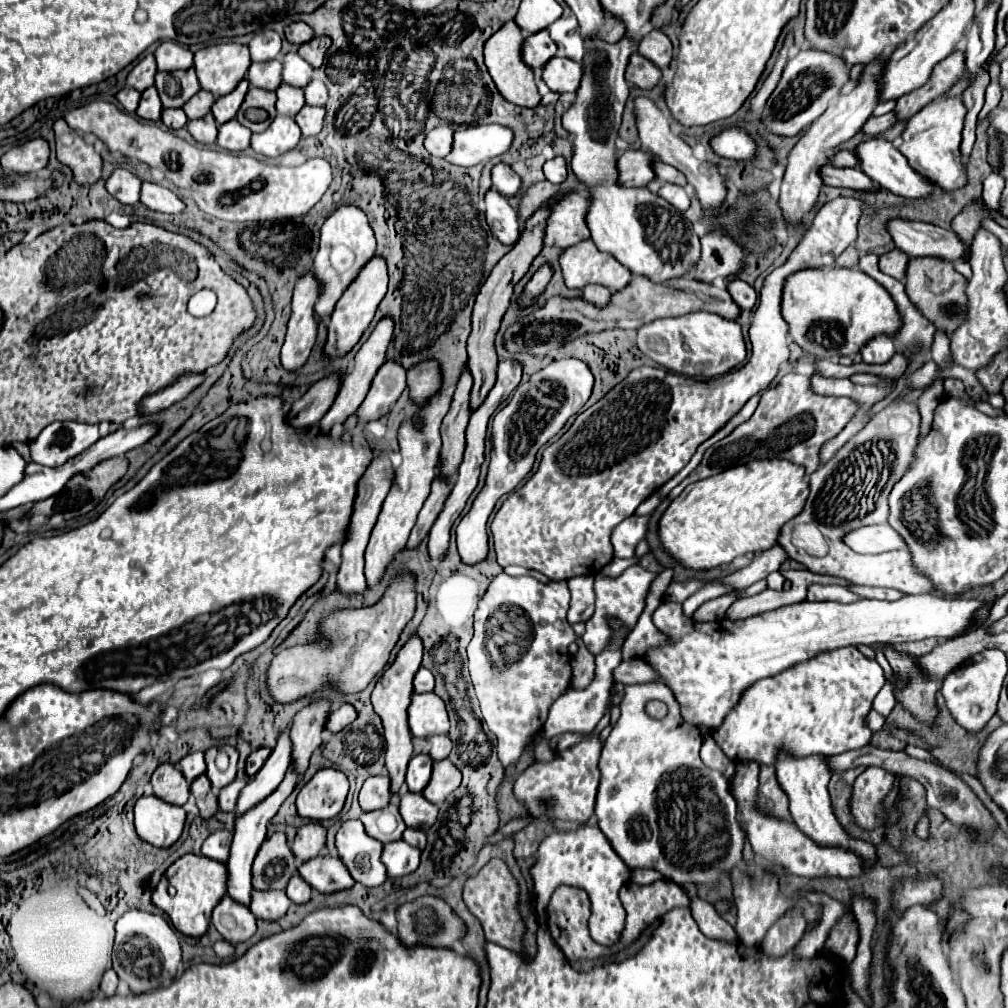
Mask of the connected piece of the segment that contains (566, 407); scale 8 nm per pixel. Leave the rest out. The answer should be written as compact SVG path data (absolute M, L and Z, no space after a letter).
M561 358L535 372L527 382L519 384L511 402L493 416L491 424L491 464L487 472L487 480L479 496L475 498L471 510L461 518L457 526L457 548L459 556L465 564L483 562L489 552L489 532L487 520L495 508L495 502L511 492L533 468L535 454L541 446L545 446L571 416L575 416L593 392L595 378L589 366L577 358Z

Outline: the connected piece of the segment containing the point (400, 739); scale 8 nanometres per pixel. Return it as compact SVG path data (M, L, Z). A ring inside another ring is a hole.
M413 634L403 644L403 648L397 652L395 662L377 680L377 686L375 686L373 696L371 696L373 708L377 710L377 716L381 718L383 728L385 728L385 740L387 740L385 766L389 770L393 794L397 794L401 784L405 782L405 770L407 770L407 764L409 764L409 760L413 756L411 732L409 732L409 724L407 724L407 708L409 708L409 702L411 702L411 696L413 696L413 678L415 678L417 670L421 668L421 658L423 658L423 642L421 642L421 638L417 634Z

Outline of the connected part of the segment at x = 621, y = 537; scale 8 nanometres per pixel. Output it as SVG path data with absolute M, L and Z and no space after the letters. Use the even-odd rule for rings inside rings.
M631 516L623 520L611 536L615 556L617 558L631 558L635 554L635 546L647 536L649 532L649 516Z

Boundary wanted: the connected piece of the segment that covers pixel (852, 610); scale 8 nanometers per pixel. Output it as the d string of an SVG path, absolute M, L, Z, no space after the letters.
M931 594L919 596L905 596L895 602L883 600L859 600L853 604L839 604L839 602L799 602L791 606L781 606L777 610L747 618L747 620L719 620L719 622L695 622L685 618L679 602L661 602L659 608L653 612L653 624L673 638L673 644L667 644L657 650L649 650L645 660L659 672L663 682L673 690L677 702L681 704L683 720L691 724L705 724L709 728L721 726L721 720L737 706L741 694L753 686L757 680L775 676L797 662L805 662L821 652L845 648L845 646L859 646L859 644L897 644L897 642L911 642L935 636L939 640L953 638L961 632L967 632L971 626L973 612L979 610L983 602L979 600L943 600Z

